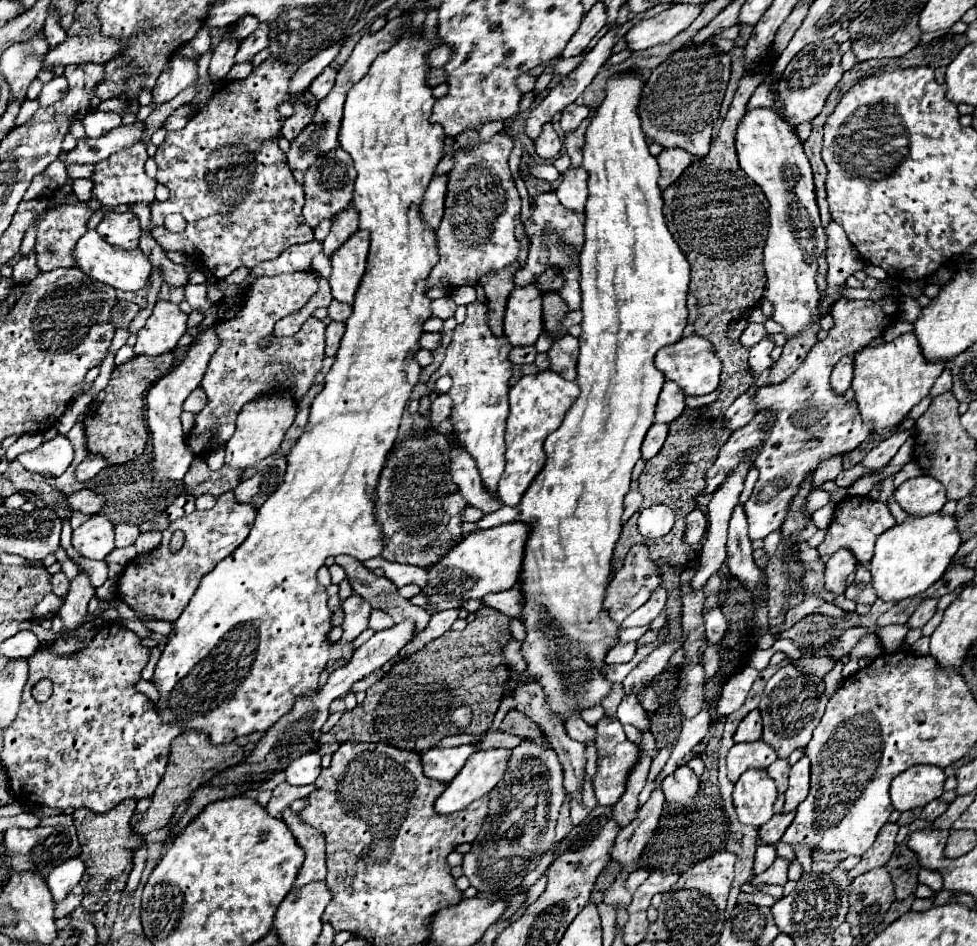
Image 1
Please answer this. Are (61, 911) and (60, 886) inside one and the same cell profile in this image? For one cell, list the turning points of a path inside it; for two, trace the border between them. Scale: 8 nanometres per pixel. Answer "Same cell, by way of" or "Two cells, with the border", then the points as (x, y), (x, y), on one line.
Two cells, with the border (55, 904), (58, 904), (60, 903), (60, 901), (63, 901), (68, 896), (68, 893), (70, 893), (70, 891), (76, 885), (79, 884)

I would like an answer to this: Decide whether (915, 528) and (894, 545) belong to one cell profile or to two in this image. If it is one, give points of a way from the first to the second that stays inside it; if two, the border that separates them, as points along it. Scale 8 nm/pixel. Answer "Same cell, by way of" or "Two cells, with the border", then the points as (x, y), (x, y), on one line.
Same cell, by way of (907, 537)

